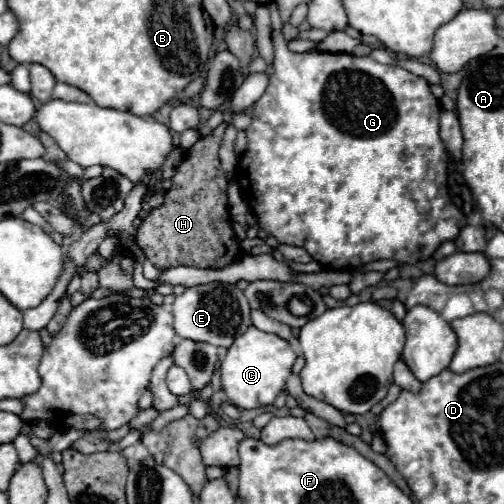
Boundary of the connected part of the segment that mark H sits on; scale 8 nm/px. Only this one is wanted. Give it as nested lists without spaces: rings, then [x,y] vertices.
[[[220,123],[210,135],[200,137],[196,145],[190,147],[184,163],[172,177],[172,187],[168,189],[164,203],[152,209],[136,231],[136,241],[144,249],[148,261],[162,271],[178,265],[222,269],[242,257],[240,241],[236,239],[228,217],[226,187],[220,187],[222,169],[218,147],[226,127],[226,123]]]

